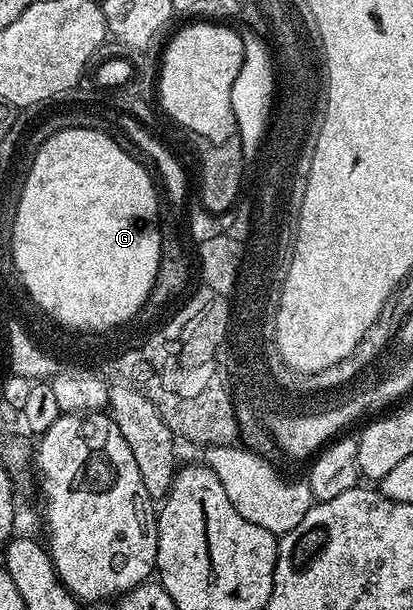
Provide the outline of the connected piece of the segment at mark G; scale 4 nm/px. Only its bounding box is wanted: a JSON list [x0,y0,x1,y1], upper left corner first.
[16,132,162,333]

